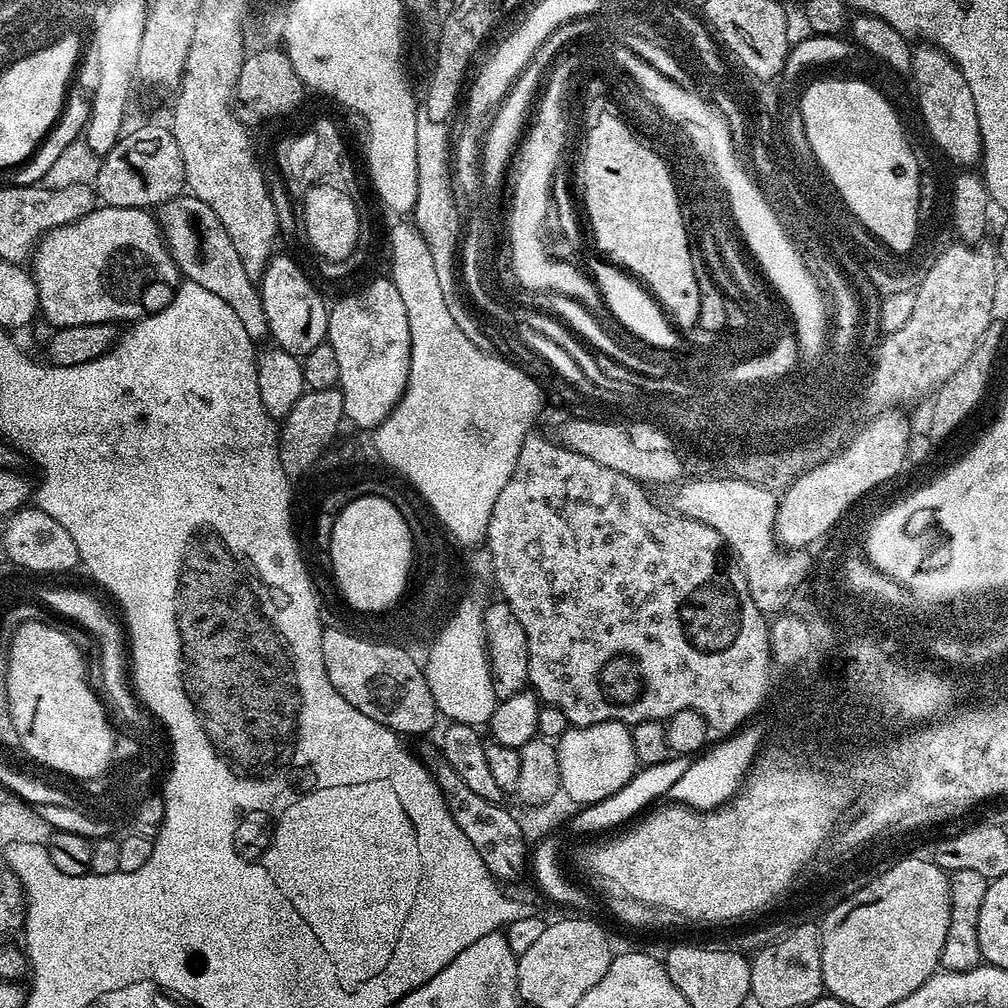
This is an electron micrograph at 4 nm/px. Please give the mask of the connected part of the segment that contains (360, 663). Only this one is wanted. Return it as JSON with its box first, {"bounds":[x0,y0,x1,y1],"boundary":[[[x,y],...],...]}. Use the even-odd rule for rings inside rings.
{"bounds":[322,626,440,736],"boundary":[[[328,626],[322,634],[322,662],[334,690],[338,690],[354,710],[362,710],[366,718],[382,722],[401,736],[426,734],[440,718],[428,679],[423,667],[414,663],[403,645],[394,644],[375,644],[352,632]]]}

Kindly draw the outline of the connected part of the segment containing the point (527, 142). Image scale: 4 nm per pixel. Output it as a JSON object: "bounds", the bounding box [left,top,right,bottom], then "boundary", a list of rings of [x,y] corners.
{"bounds":[512,119,672,360],"boundary":[[[533,119],[526,135],[520,141],[520,147],[516,150],[514,166],[518,170],[516,180],[516,201],[515,216],[512,218],[512,237],[515,241],[515,264],[516,272],[519,273],[519,281],[522,289],[529,292],[553,292],[559,296],[564,296],[567,300],[573,300],[585,307],[586,310],[601,324],[602,330],[612,332],[624,348],[632,348],[632,352],[640,352],[641,356],[648,356],[648,360],[672,360],[670,350],[667,346],[655,348],[652,344],[647,344],[636,332],[631,332],[610,309],[604,305],[605,293],[597,288],[590,279],[589,273],[583,276],[577,275],[570,268],[553,267],[548,265],[547,257],[550,253],[542,250],[536,245],[538,230],[541,229],[541,219],[546,218],[550,210],[550,194],[547,191],[548,175],[555,164],[556,152],[559,152],[560,136],[552,140],[552,128],[540,128],[540,124]]]}

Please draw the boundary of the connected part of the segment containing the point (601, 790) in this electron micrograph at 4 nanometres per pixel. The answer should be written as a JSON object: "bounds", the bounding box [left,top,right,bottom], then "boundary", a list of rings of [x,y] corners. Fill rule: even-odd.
{"bounds":[555,720,638,806],"boundary":[[[621,720],[598,722],[594,726],[565,727],[559,740],[555,741],[558,754],[560,788],[581,806],[602,802],[618,790],[622,790],[638,771],[634,754],[632,730]]]}

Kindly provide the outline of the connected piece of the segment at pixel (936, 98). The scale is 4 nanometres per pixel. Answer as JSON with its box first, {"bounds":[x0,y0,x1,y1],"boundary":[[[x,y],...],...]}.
{"bounds":[911,46,984,166],"boundary":[[[920,46],[912,54],[911,79],[916,79],[916,84],[920,87],[920,116],[924,119],[924,124],[928,127],[928,136],[960,166],[976,166],[981,163],[984,147],[982,146],[982,134],[978,126],[978,110],[974,106],[974,94],[970,94],[970,86],[958,70],[955,62],[945,54],[945,52],[935,46]]]}

